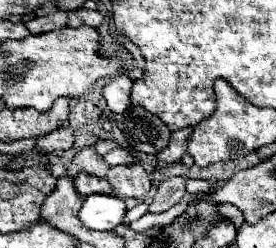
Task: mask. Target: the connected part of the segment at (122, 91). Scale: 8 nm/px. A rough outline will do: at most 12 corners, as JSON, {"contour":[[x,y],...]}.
{"contour":[[122,74],[104,86],[112,112],[132,106],[132,80]]}

